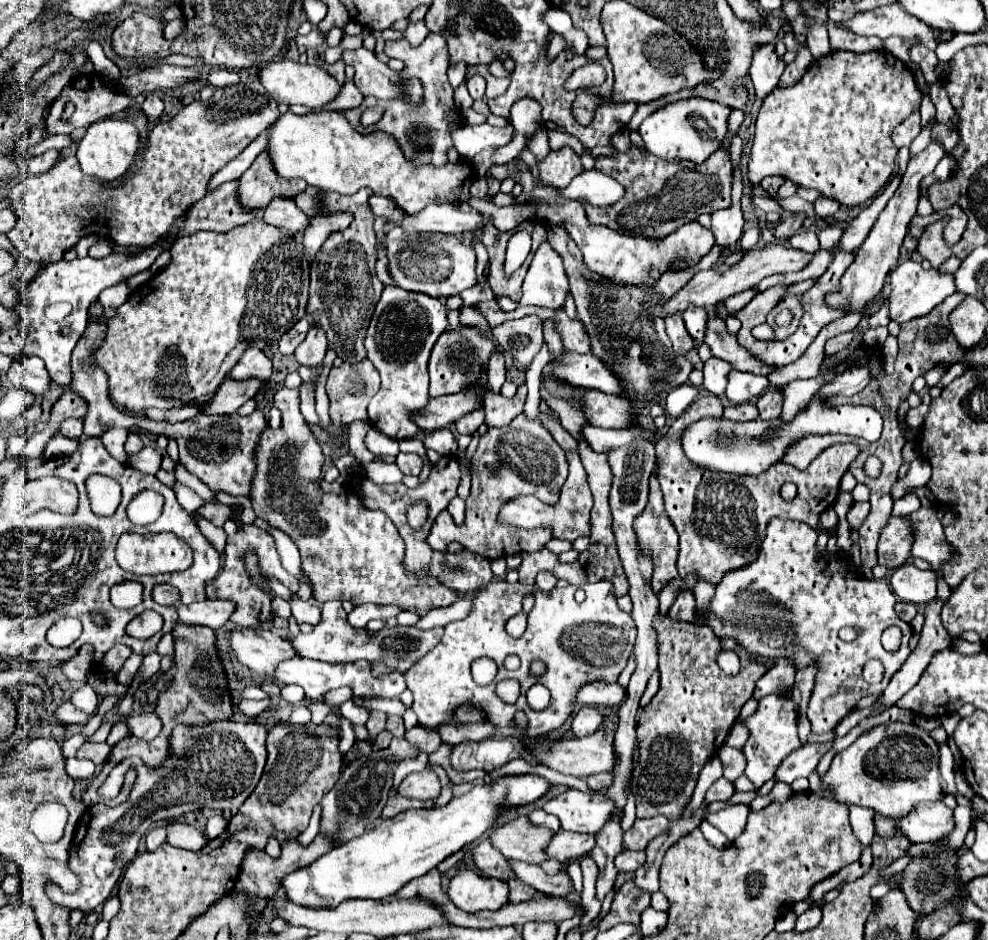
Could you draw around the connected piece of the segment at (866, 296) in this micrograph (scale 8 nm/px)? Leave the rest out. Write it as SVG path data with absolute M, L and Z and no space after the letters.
M930 143L926 147L926 151L922 151L918 157L912 157L906 169L906 175L900 181L900 187L896 189L894 197L888 201L886 209L880 213L876 225L872 227L870 235L866 237L866 241L862 243L854 263L846 269L846 273L840 279L840 293L830 293L826 297L826 301L832 307L848 307L850 311L854 309L866 309L868 305L872 305L876 301L876 295L880 293L888 273L896 267L898 263L898 255L900 255L900 247L902 241L908 233L908 225L912 221L912 217L916 215L916 207L918 207L918 185L920 181L934 171L934 167L938 165L938 161L946 155L946 149L940 143Z

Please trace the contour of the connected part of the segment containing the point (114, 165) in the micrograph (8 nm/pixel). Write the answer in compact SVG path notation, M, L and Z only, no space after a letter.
M102 119L86 129L86 135L78 145L78 163L80 169L90 177L96 177L100 181L116 181L130 169L136 151L138 151L138 131L130 121Z

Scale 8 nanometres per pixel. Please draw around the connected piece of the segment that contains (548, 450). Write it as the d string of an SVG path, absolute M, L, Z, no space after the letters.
M520 413L506 427L488 427L488 431L480 437L476 453L472 455L472 489L466 499L464 521L456 525L446 509L441 511L428 535L428 545L432 549L446 551L448 543L458 541L466 551L486 559L540 551L552 539L548 529L514 529L512 525L500 521L498 511L506 501L512 501L520 495L534 495L542 503L554 505L560 497L560 489L566 477L566 453L552 439L550 431L542 425L540 419L528 419L524 413Z

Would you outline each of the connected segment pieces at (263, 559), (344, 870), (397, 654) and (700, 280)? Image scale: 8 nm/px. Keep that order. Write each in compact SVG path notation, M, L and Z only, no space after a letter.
M238 525L238 531L226 539L226 551L224 551L224 569L218 573L218 577L214 581L210 581L206 585L206 595L210 599L228 599L236 603L236 609L230 617L230 621L238 627L258 627L271 615L272 595L266 595L262 589L258 589L256 585L252 585L252 581L246 575L244 569L244 555L248 547L254 547L260 559L260 571L268 573L272 577L292 577L288 575L288 571L282 567L274 539L264 531L264 529L256 529L252 525Z
M504 775L490 785L472 787L462 797L452 797L444 807L408 809L340 847L334 847L312 865L284 879L288 899L306 907L338 905L344 899L382 899L394 895L410 879L426 875L440 861L474 843L504 809L532 805L550 791L552 783L540 775Z
M340 600L328 601L322 605L322 621L320 625L314 627L312 633L296 635L290 637L290 645L298 649L298 657L308 657L308 659L318 659L326 663L350 663L358 659L366 661L384 661L388 667L394 671L406 673L420 657L424 657L442 637L442 627L426 629L420 631L416 627L384 627L378 633L370 633L366 629L354 629L352 625L346 623L346 613L342 609Z
M754 247L748 253L744 253L742 261L728 267L728 265L714 265L708 271L698 271L674 297L670 297L670 301L666 301L666 305L662 307L662 319L674 315L674 313L684 313L690 305L694 307L708 307L708 305L716 305L724 299L728 299L730 295L736 295L740 291L746 291L750 287L754 287L758 281L762 281L764 277L776 275L776 273L790 273L790 271L800 271L808 261L812 259L810 253L798 251L798 249L784 249L784 247Z

